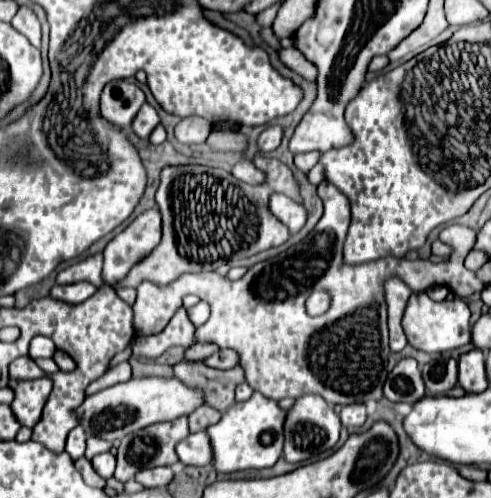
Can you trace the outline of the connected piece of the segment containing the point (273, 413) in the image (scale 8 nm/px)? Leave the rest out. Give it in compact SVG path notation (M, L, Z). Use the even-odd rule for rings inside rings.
M253 392L253 396L245 402L235 402L231 408L227 408L221 416L221 420L207 428L207 434L211 438L213 446L213 464L219 472L237 472L237 470L249 470L249 468L271 468L281 452L283 452L283 420L287 412L279 408L277 402L271 398L265 398L259 392Z

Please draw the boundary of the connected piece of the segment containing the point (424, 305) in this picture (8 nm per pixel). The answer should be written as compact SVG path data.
M425 292L411 294L403 316L403 332L407 336L407 344L423 352L445 352L465 346L471 342L469 316L471 312L461 298L447 298L443 302L435 302Z

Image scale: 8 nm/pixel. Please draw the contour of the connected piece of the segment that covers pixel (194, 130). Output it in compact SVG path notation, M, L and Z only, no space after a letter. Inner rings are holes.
M199 116L183 118L175 126L175 138L181 144L201 144L201 142L207 140L209 132L211 132L211 122L199 118Z

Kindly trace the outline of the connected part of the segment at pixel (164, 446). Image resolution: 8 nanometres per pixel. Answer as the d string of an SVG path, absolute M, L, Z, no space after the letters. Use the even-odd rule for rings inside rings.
M181 416L179 420L171 420L171 422L163 422L163 424L151 424L139 432L133 432L131 436L125 436L121 440L119 452L117 452L117 470L115 470L115 478L119 482L127 482L129 478L133 478L139 470L145 468L155 468L155 466L171 466L177 462L177 454L175 454L175 446L179 444L179 440L185 440L189 436L189 428L187 428L187 416Z

